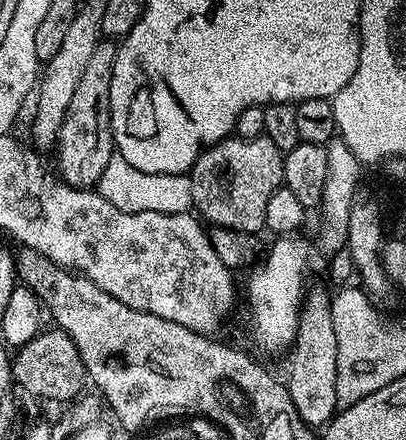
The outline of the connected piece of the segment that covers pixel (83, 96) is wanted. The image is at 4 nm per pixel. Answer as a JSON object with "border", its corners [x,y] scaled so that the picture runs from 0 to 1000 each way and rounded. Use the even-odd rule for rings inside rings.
{"border":[[[254,93],[236,102],[236,114],[197,173],[197,193],[187,193],[167,257],[158,257],[138,327],[140,395],[150,414],[172,425],[229,427],[246,393],[256,393],[256,375],[266,375],[266,366],[286,348],[281,305],[271,291],[271,205],[276,157],[286,148],[288,127],[291,111],[278,95]]]}

